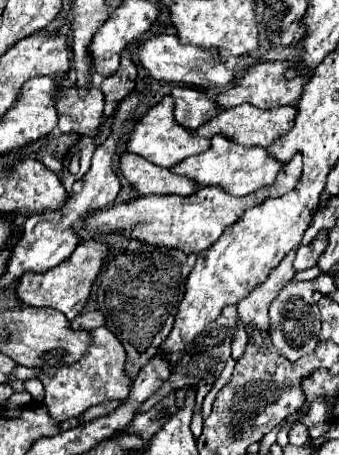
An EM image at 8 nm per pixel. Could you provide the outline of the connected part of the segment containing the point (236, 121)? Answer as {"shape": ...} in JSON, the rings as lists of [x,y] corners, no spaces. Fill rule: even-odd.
{"shape":[[[239,105],[239,107],[227,109],[227,111],[219,111],[217,117],[213,117],[213,121],[207,121],[207,123],[201,125],[195,133],[197,133],[199,137],[223,135],[223,137],[227,137],[227,139],[231,139],[233,143],[243,145],[243,147],[253,147],[253,145],[267,147],[267,145],[271,145],[277,137],[283,137],[283,135],[293,127],[295,115],[297,115],[297,111],[295,111],[293,105],[275,107],[275,109],[257,109],[257,107],[253,107],[253,105]]]}

